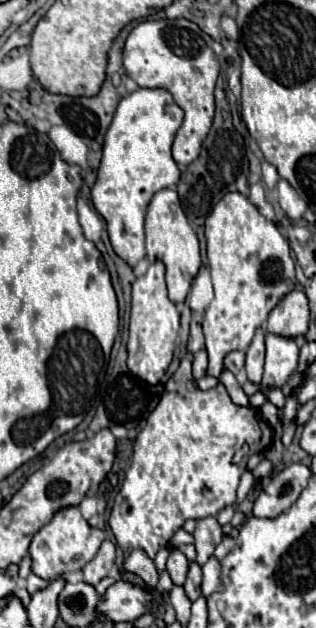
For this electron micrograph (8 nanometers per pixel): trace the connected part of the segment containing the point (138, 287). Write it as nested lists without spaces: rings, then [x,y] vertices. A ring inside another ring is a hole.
[[[152,261],[148,271],[132,283],[132,311],[130,311],[130,337],[127,342],[127,367],[140,379],[156,385],[174,355],[174,343],[180,329],[180,313],[170,301],[164,283],[164,263]]]

